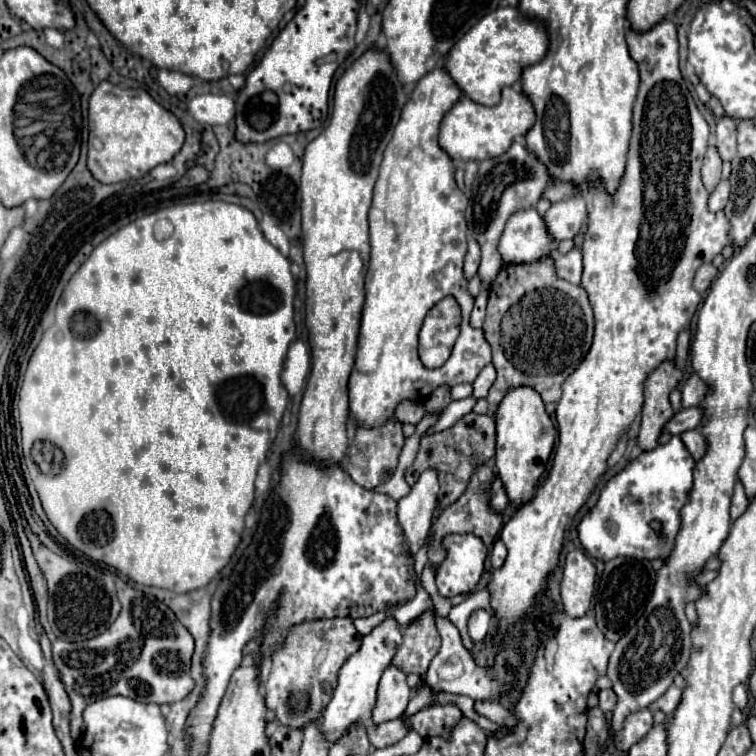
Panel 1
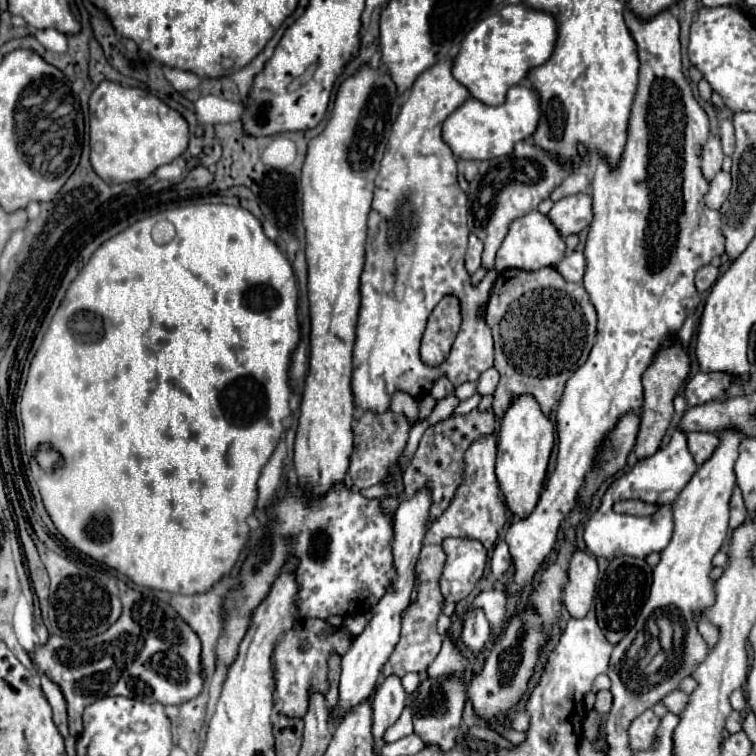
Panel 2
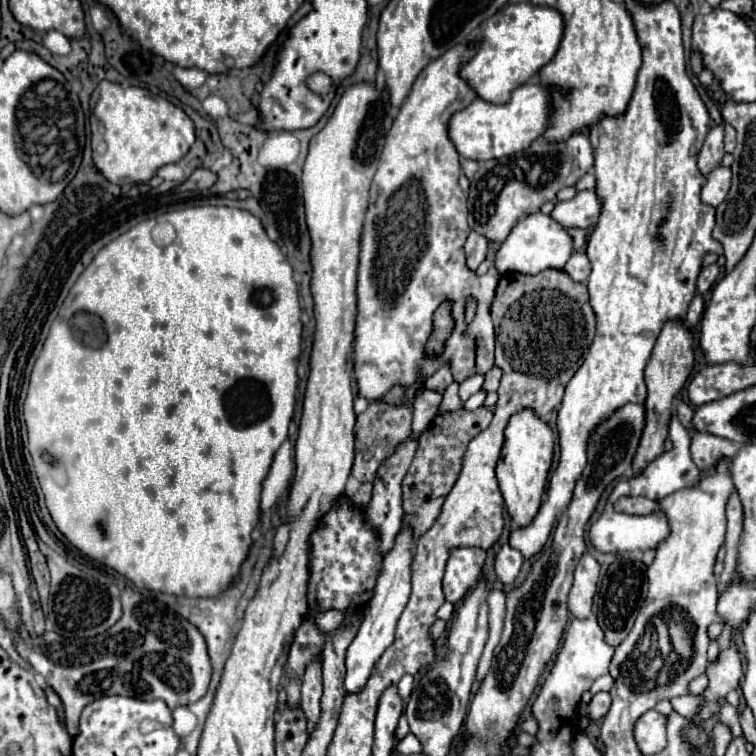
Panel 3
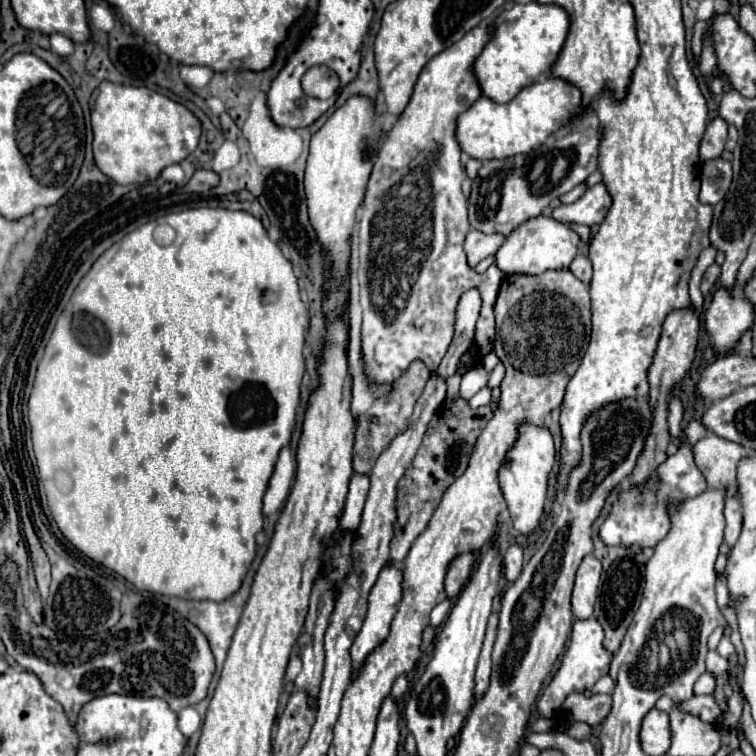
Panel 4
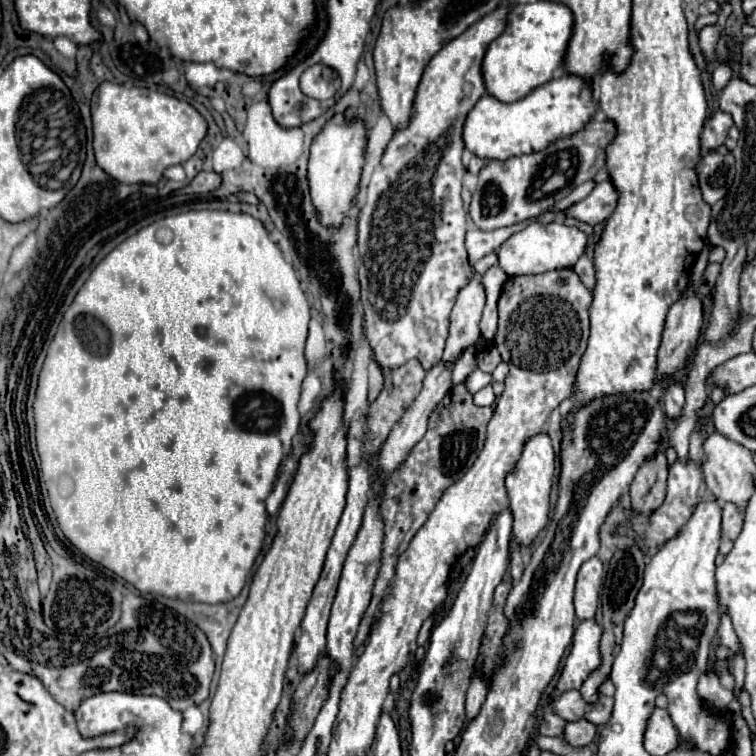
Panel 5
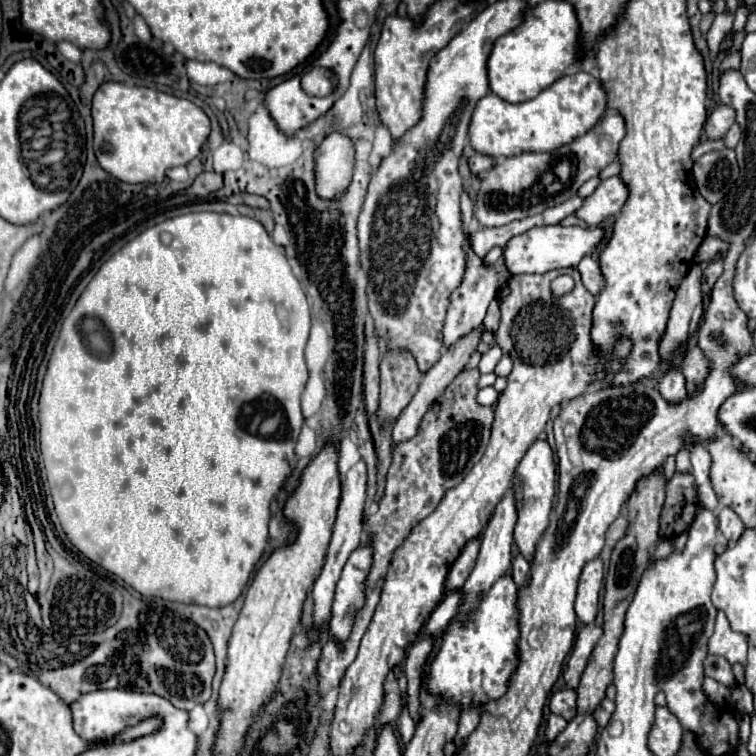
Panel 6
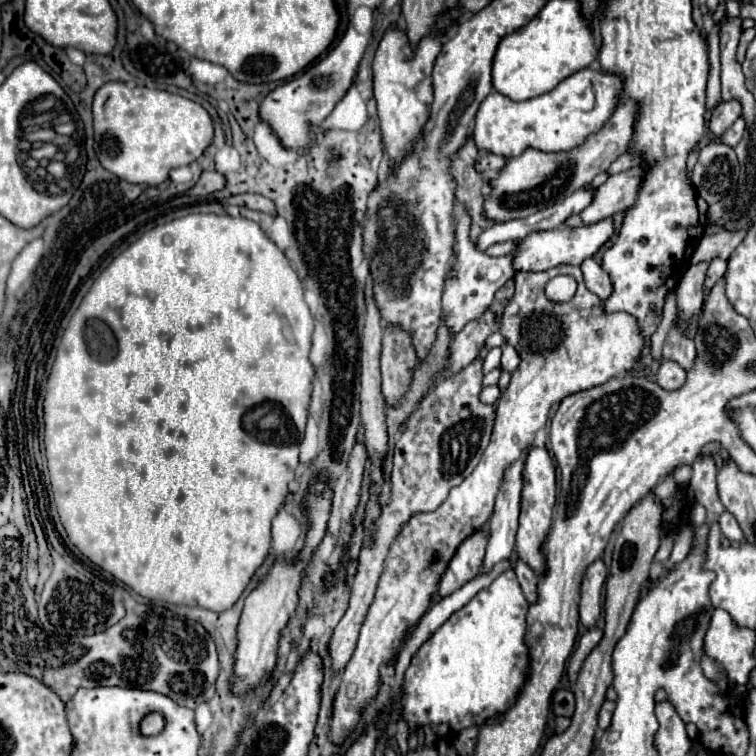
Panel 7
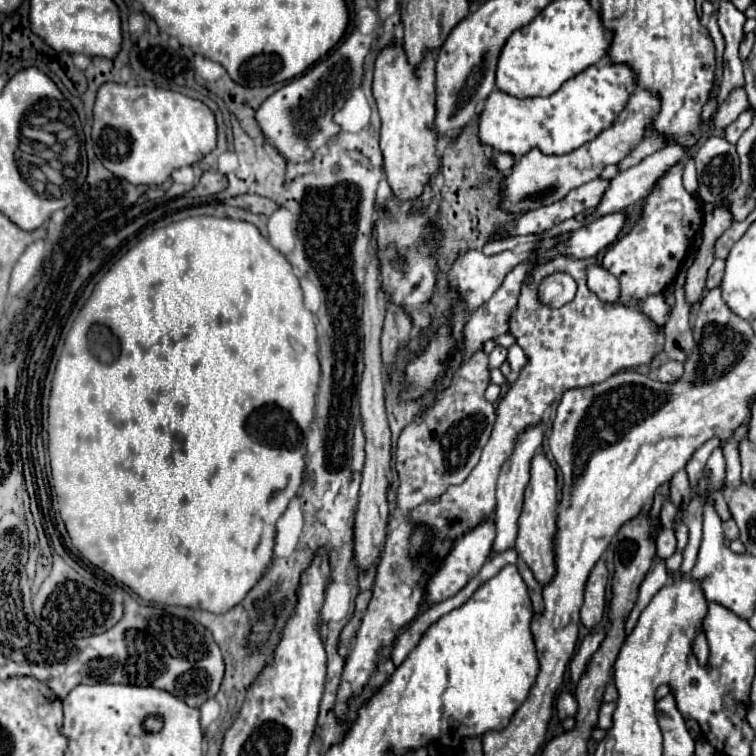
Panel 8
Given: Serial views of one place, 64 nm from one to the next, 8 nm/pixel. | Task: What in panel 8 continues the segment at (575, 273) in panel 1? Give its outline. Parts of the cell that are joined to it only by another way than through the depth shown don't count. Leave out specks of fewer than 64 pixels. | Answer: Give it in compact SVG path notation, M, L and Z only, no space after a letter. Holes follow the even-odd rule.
M590 264L586 268L586 278L588 278L588 288L604 302L614 302L620 294L620 286L618 280L606 272L600 264Z

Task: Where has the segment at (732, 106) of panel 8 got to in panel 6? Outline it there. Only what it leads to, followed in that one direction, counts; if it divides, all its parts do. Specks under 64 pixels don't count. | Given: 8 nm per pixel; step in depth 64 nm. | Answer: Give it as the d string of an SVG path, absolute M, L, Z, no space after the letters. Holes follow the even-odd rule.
M716 106L710 114L710 118L704 124L704 134L708 140L718 140L724 138L726 132L730 130L730 126L736 120L736 112L730 106Z

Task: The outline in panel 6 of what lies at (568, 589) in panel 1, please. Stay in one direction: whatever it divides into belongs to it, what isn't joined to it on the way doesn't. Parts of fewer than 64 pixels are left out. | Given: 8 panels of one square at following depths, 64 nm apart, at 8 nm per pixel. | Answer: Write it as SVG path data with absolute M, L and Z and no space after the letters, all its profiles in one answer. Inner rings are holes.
M594 558L582 568L578 582L578 596L574 602L576 616L582 624L592 624L598 614L602 580L604 580L604 564L600 558Z

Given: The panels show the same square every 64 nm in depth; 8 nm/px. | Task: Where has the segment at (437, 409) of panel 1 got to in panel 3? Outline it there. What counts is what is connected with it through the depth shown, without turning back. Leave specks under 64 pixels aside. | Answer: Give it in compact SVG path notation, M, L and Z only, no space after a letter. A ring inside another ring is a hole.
M444 364L434 376L430 376L428 380L426 380L426 388L434 388L436 392L444 392L446 390L446 386L452 382L452 374L450 374L450 366L448 364Z

